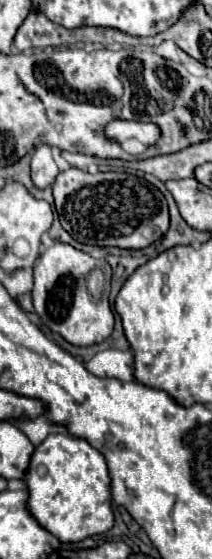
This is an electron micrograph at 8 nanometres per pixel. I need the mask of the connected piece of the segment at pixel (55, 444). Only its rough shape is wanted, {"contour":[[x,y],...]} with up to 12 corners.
{"contour":[[49,435],[25,477],[61,543],[107,533],[111,477],[85,439]]}

